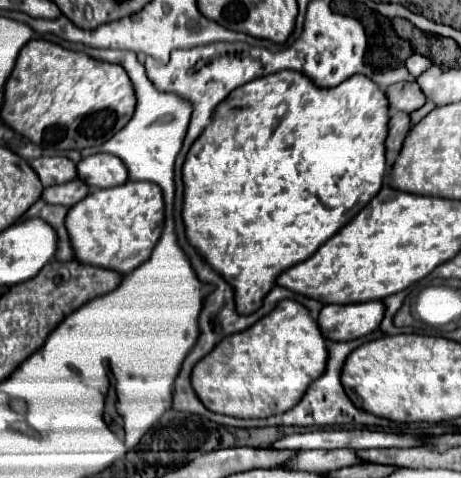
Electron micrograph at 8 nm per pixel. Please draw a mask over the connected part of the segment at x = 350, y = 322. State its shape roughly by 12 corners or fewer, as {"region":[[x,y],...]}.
{"region":[[327,304],[317,326],[327,340],[373,332],[385,306]]}

